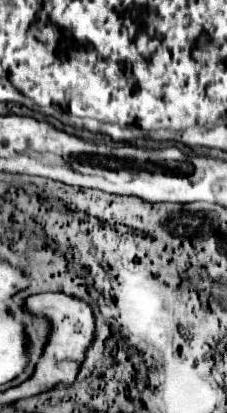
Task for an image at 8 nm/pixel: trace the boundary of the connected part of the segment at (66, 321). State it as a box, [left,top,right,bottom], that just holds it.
[19,293,97,387]

